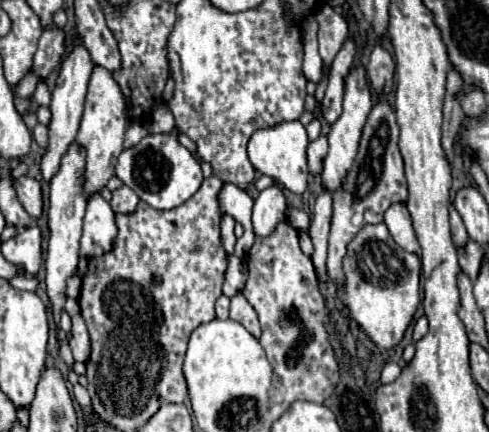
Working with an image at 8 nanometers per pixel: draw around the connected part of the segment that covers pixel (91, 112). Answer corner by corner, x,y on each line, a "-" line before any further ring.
95,65
91,81
89,81
89,91
85,99
85,109
81,117
81,125
77,131
77,143
87,149
87,165
85,165
85,193
91,197
93,193
101,191
103,185
115,175
115,165
117,157
123,151
123,137
127,129
127,113
125,113
125,97
113,79
113,73
103,69
101,65

